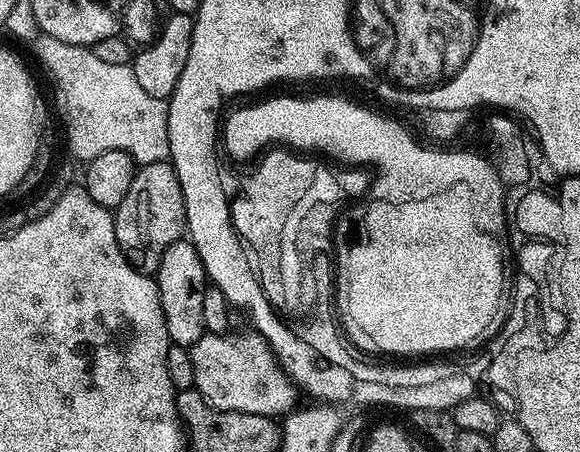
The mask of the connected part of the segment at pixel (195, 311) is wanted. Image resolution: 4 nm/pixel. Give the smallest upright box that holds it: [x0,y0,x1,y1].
[154,237,210,349]

